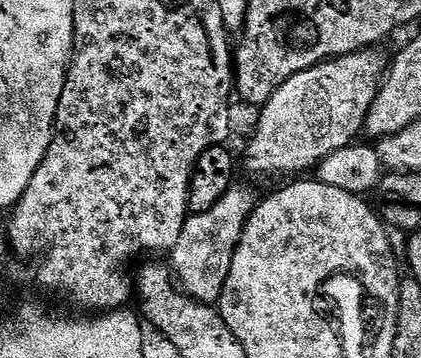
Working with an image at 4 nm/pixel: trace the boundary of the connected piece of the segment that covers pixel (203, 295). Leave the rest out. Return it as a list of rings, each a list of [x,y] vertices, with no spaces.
[[[235,184],[213,208],[203,214],[190,214],[184,224],[184,232],[180,232],[180,240],[176,240],[176,248],[168,255],[169,265],[177,285],[197,302],[217,303],[224,288],[224,280],[228,280],[228,272],[232,268],[232,256],[238,247],[240,236],[246,227],[246,221],[260,201],[250,186]]]

